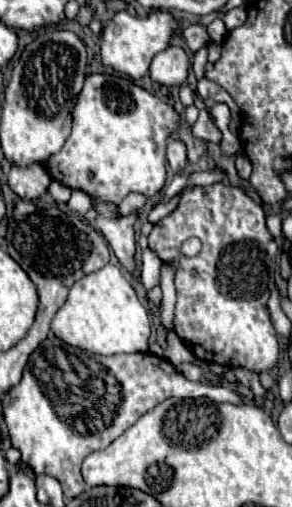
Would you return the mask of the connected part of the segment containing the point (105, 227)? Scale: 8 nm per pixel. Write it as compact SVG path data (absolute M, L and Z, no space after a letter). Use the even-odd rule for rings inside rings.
M94 200L96 210L100 212L100 216L94 222L94 228L98 232L104 234L106 242L112 246L116 258L120 260L120 264L134 276L140 278L140 268L136 262L136 238L134 238L134 220L136 216L124 216L124 218L114 218L114 206L108 202L98 202Z

